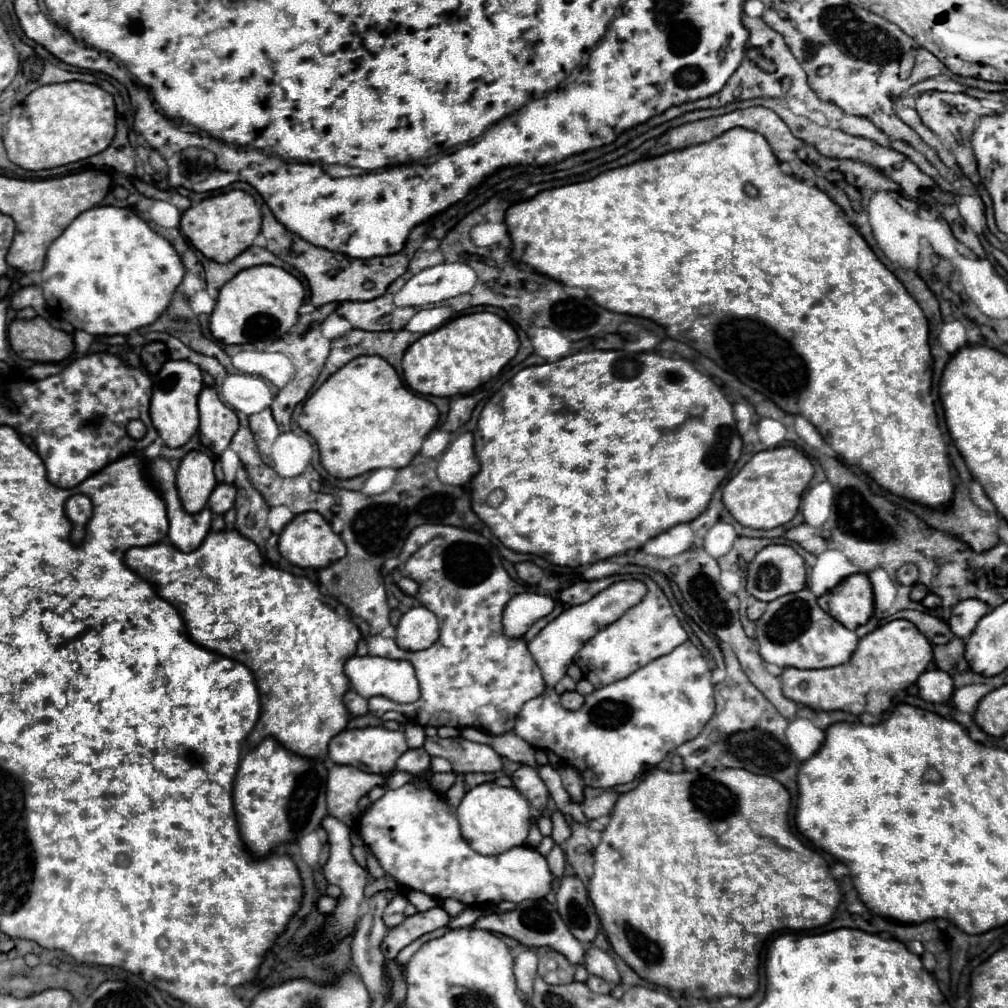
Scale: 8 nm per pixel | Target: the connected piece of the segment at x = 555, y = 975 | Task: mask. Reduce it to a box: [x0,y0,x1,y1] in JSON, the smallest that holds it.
[539,950,575,984]

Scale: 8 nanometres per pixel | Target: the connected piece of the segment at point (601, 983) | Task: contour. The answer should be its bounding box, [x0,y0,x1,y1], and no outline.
[587,976,611,994]

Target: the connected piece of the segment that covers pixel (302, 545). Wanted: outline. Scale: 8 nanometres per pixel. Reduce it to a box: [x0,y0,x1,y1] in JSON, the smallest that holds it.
[279,512,347,568]

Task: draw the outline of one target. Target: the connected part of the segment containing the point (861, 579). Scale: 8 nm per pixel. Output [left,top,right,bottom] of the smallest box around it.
[819,574,873,630]

